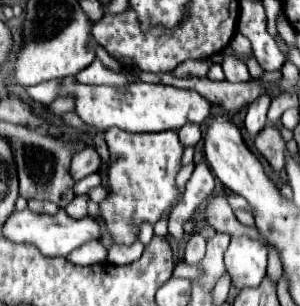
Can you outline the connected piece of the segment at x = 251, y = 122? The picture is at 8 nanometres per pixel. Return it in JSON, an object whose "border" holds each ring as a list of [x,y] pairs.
{"border":[[[268,93],[260,95],[252,105],[248,105],[248,113],[246,113],[246,129],[250,133],[250,137],[254,137],[264,125],[266,125],[266,111],[270,107],[272,97]]]}

